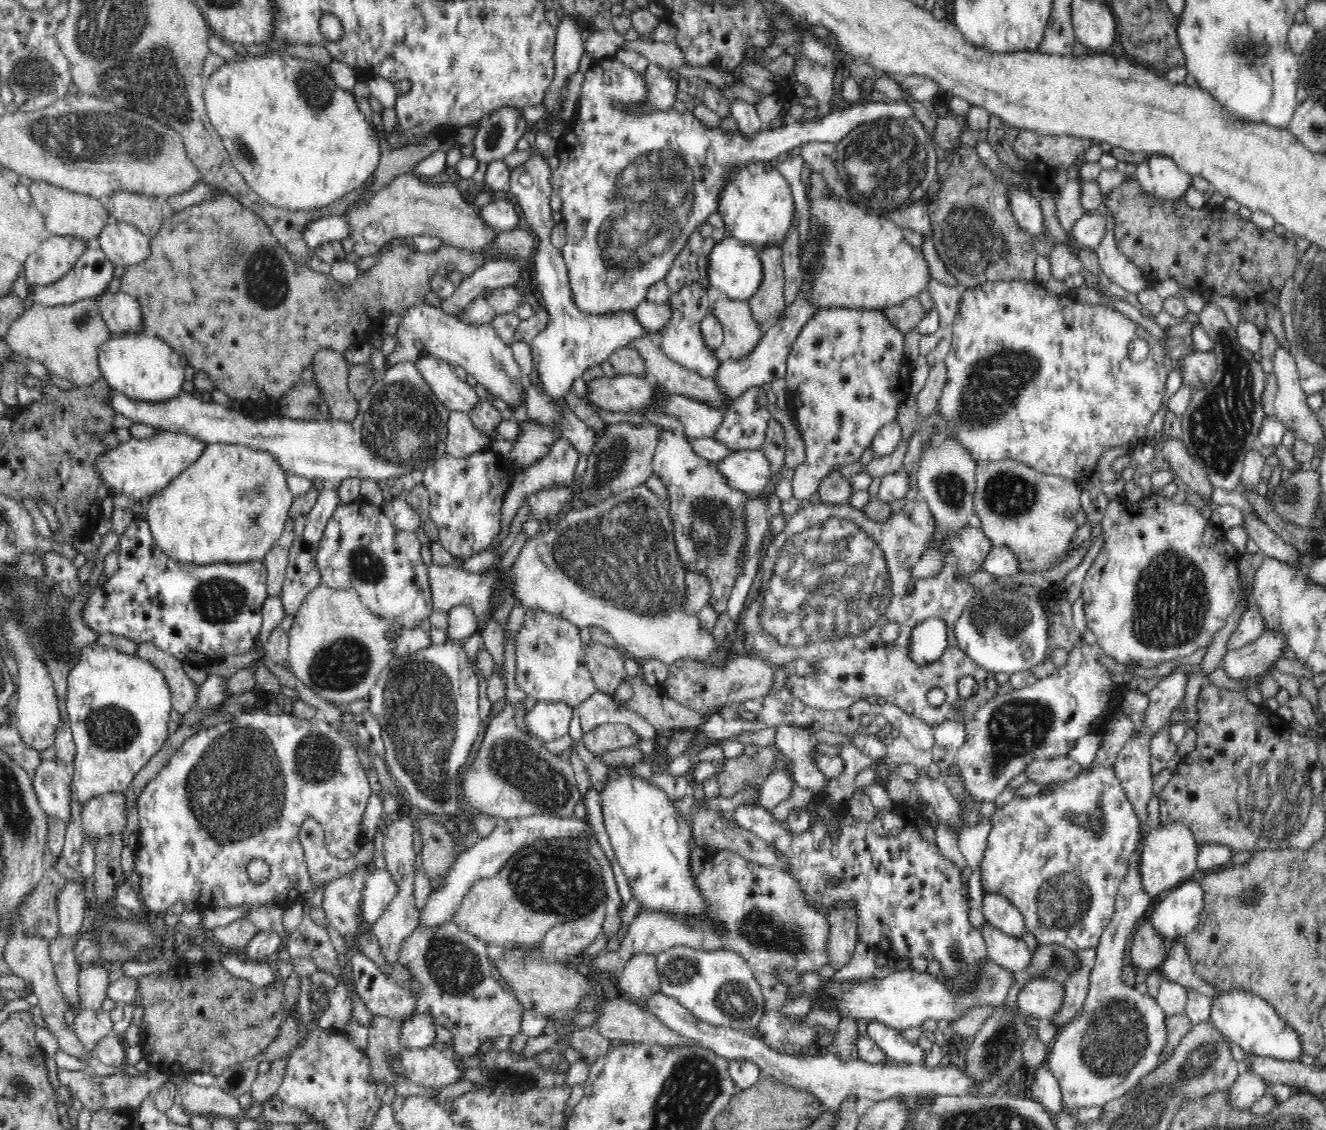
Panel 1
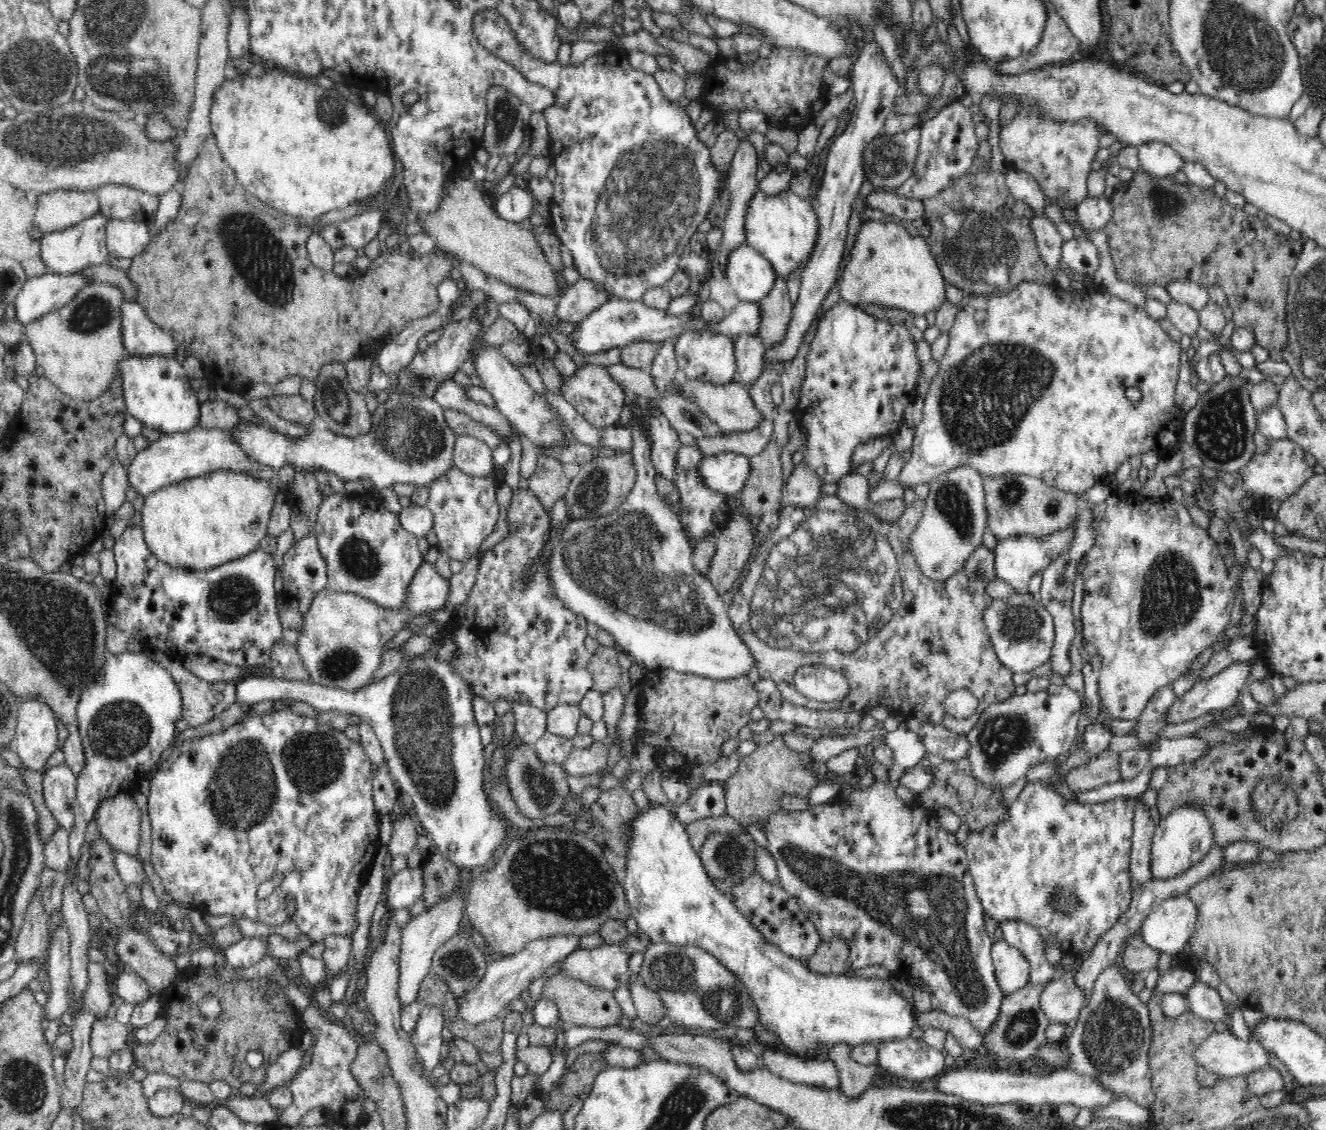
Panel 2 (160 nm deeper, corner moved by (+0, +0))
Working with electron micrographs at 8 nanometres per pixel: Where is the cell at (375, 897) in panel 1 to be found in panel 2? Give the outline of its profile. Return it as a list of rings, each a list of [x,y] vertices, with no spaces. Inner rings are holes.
[[[422,866],[406,867],[385,881],[383,900],[388,908],[408,908],[424,894]]]

